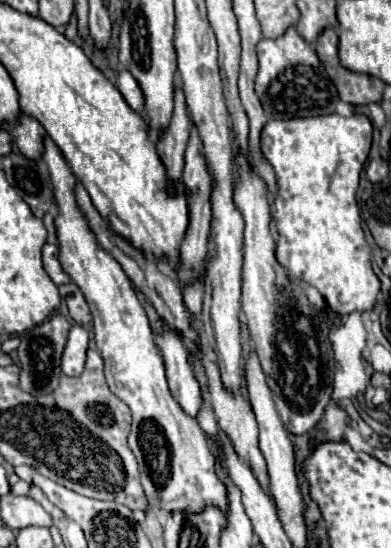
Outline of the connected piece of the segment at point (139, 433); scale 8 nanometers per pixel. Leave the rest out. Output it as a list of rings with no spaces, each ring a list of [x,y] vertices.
[[[50,138],[44,140],[44,148],[42,160],[48,164],[58,204],[56,230],[60,242],[60,264],[84,292],[84,298],[90,306],[94,318],[94,338],[104,358],[108,386],[132,410],[128,446],[140,464],[142,488],[150,508],[164,514],[200,514],[208,506],[216,506],[228,514],[228,490],[216,474],[212,448],[198,422],[190,420],[190,416],[178,408],[168,390],[166,366],[150,330],[144,306],[136,298],[136,292],[132,290],[122,266],[98,246],[94,234],[88,230],[86,220],[74,200],[74,174],[70,172],[60,150]]]

